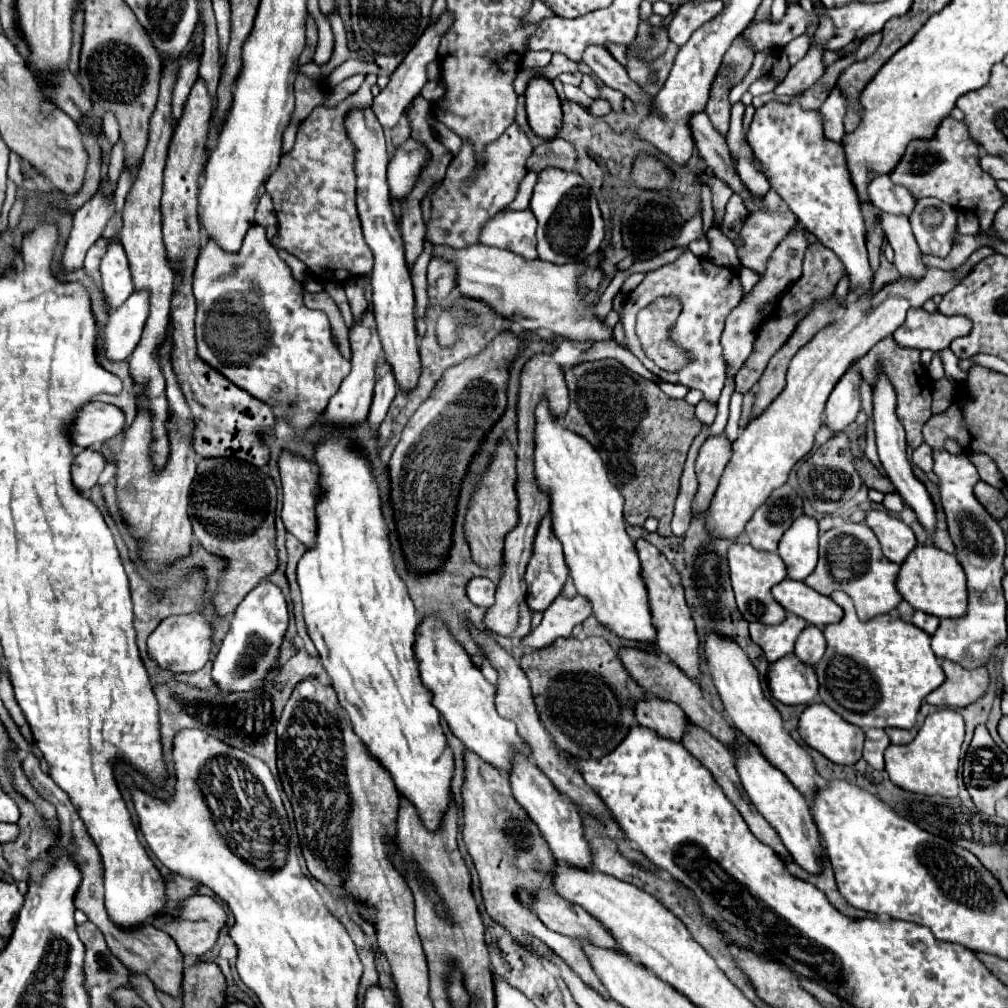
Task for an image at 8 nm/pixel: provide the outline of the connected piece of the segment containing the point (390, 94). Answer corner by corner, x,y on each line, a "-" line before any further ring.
444,12
436,22
432,22
426,32
420,36
420,40
414,44
414,48
408,52
408,56
404,58
404,62
396,68
396,72
390,76
390,82
388,86
378,94
374,96
374,102
372,102
372,110
376,112
382,128
394,128
402,116
402,112
408,108
408,104
412,102
414,96
420,94
420,90
424,88
424,84
428,82
426,78
426,66
436,60
438,56
438,46
440,46
440,40
444,36
444,32
448,32
448,28
452,26
452,12

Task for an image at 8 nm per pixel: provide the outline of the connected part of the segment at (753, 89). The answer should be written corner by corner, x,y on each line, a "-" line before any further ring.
764,78
764,80
756,80
752,86
750,86
750,94
752,96
760,96
760,94
766,94
766,92
772,92
774,90
774,82
770,78

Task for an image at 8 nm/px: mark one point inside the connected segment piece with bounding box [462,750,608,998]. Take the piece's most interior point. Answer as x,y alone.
518,861

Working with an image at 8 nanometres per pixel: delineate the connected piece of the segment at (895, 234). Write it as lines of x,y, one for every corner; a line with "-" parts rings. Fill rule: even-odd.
880,212
878,222
886,234
886,240
894,248
894,266
898,268
900,276
920,278
924,274
924,262
908,218

